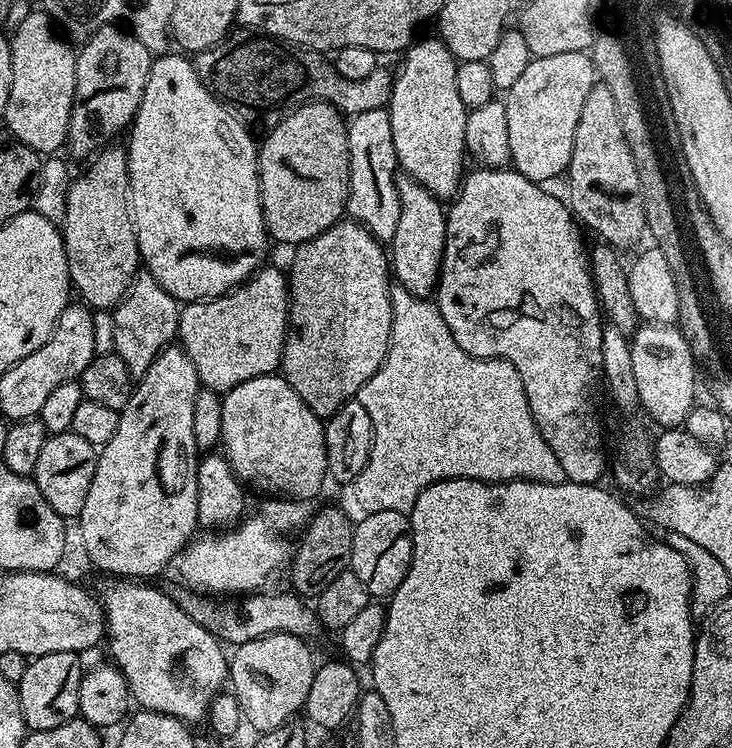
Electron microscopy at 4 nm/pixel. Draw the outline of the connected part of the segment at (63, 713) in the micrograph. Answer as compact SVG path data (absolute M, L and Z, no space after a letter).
M75 652L42 654L29 659L26 674L19 682L22 718L28 732L54 730L80 715L78 706L78 686L82 682L86 669L80 665L79 655Z

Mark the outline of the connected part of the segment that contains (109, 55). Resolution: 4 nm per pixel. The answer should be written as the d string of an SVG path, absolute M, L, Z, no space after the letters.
M120 26L102 27L81 44L84 45L76 52L76 85L66 148L76 156L88 158L105 147L115 132L131 125L142 102L154 56L131 31Z

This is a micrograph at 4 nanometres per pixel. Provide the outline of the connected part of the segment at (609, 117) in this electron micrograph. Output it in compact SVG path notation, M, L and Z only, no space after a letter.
M597 82L590 94L586 94L586 102L582 105L582 114L578 114L578 130L574 130L574 150L570 154L566 181L568 180L568 196L566 203L572 209L572 215L585 229L597 232L599 239L612 245L617 250L636 244L646 232L644 222L644 203L638 182L638 170L634 166L634 158L630 154L630 146L626 146L626 138L622 134L622 122L618 122L618 110L614 107L614 97L605 84Z

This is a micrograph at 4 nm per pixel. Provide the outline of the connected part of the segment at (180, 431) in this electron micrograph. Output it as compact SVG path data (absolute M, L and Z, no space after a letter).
M169 346L154 358L150 370L139 377L138 383L133 387L130 402L120 411L118 430L114 430L114 438L106 442L99 449L94 470L94 482L90 482L90 494L86 494L86 506L82 506L78 517L80 532L84 535L84 548L88 556L104 572L113 572L116 578L152 578L156 576L168 563L177 559L178 553L193 539L198 528L198 482L196 481L196 465L198 463L198 449L194 442L194 398L202 385L190 358L179 346Z

